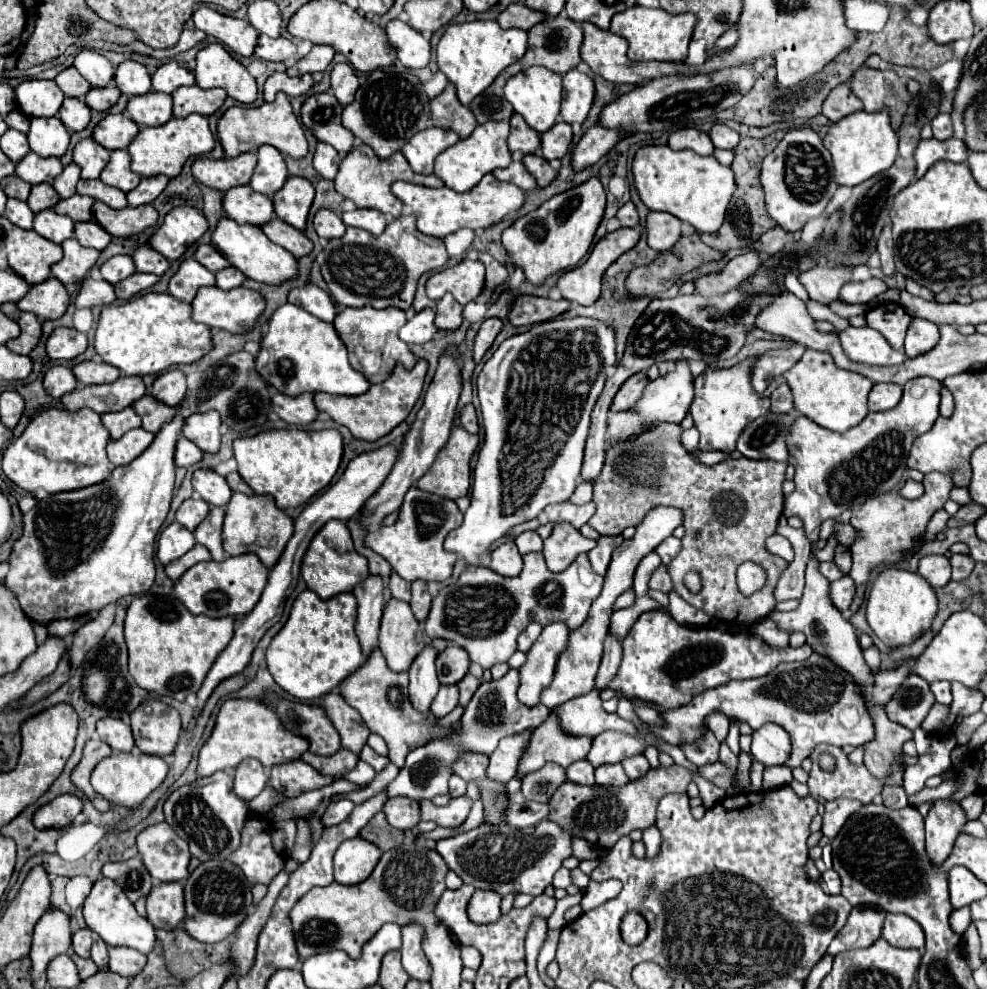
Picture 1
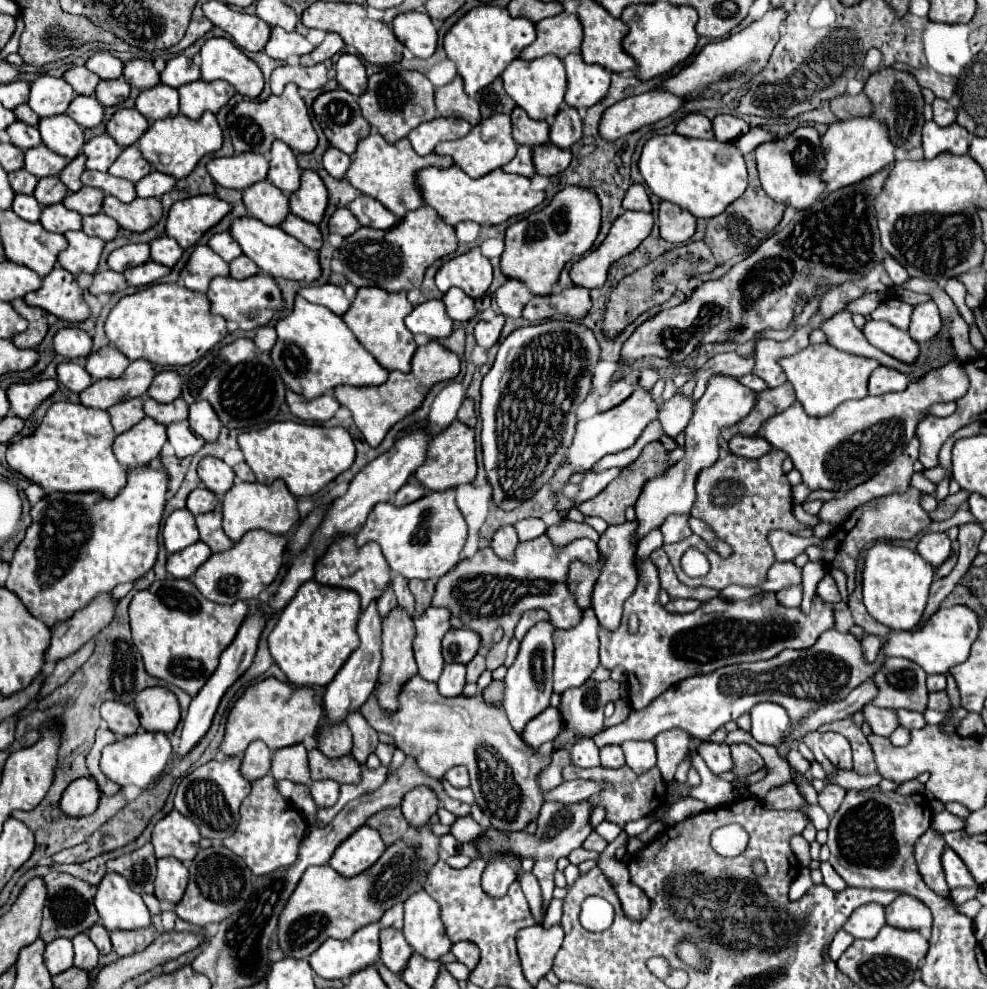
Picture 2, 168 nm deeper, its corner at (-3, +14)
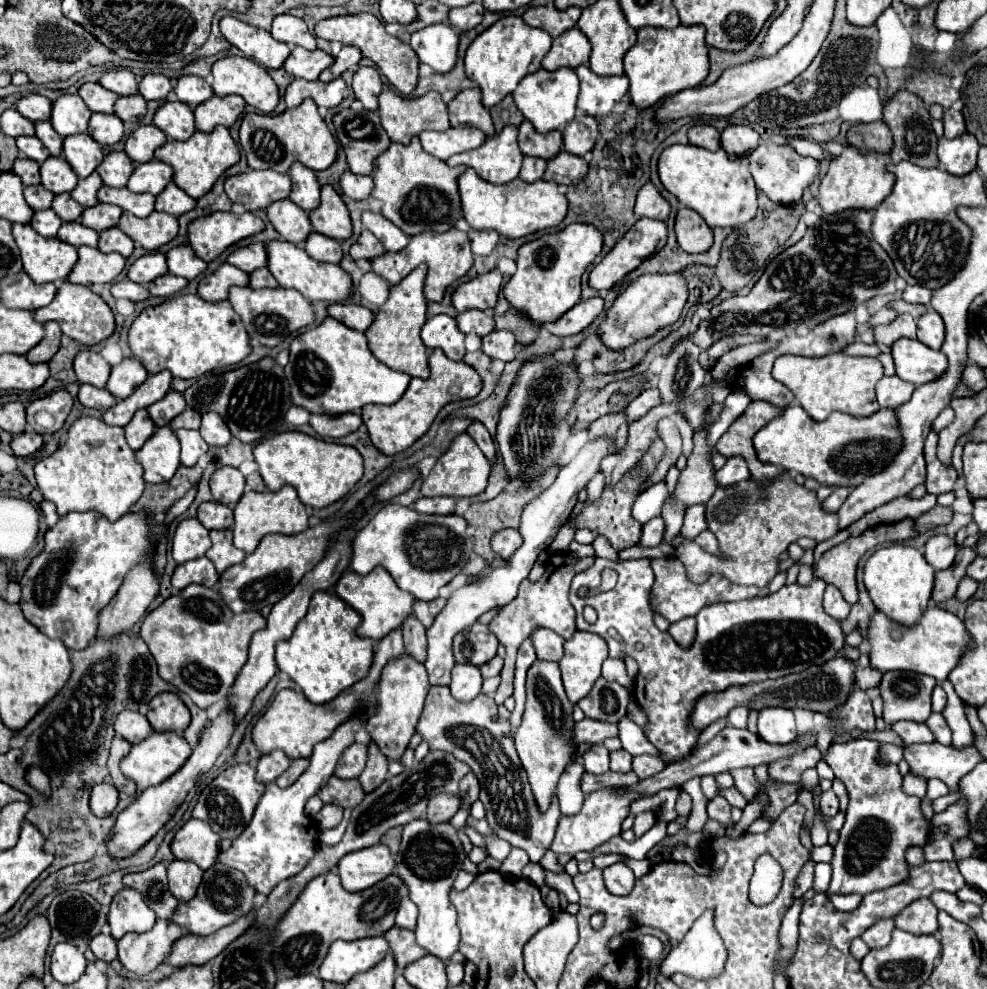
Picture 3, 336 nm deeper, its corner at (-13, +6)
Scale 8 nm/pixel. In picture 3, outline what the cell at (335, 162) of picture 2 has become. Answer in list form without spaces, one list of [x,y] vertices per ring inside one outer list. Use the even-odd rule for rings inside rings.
[[[344,172],[340,186],[348,198],[368,200],[372,194],[372,188],[374,188],[374,180],[372,180],[372,176],[356,176],[352,172]]]

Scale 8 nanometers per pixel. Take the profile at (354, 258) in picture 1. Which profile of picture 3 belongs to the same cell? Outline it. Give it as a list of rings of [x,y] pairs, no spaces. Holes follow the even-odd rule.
[[[452,228],[444,234],[436,234],[436,232],[422,232],[418,236],[410,238],[410,244],[400,250],[400,252],[386,252],[380,258],[372,260],[372,270],[380,276],[384,276],[388,282],[398,284],[402,278],[406,278],[414,268],[418,268],[418,264],[426,262],[430,272],[426,278],[426,286],[424,286],[424,296],[432,302],[440,302],[444,298],[444,292],[450,284],[454,284],[456,280],[464,278],[468,274],[468,270],[472,268],[472,252],[470,252],[470,244],[468,244],[468,234]]]

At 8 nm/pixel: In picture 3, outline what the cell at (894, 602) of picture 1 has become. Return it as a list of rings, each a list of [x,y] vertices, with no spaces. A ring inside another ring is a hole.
[[[898,542],[898,544],[878,548],[866,560],[864,586],[874,606],[882,610],[890,620],[904,626],[914,626],[930,602],[930,594],[934,588],[934,570],[922,556],[922,552],[918,552],[908,544]]]

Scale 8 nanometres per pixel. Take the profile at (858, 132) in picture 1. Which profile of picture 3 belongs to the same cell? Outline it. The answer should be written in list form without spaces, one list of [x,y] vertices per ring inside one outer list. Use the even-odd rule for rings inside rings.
[[[844,146],[844,152],[830,162],[830,168],[826,176],[820,182],[818,192],[818,204],[824,210],[824,214],[836,214],[844,212],[846,208],[858,208],[858,210],[876,210],[876,206],[882,204],[882,200],[892,190],[892,176],[884,170],[886,168],[886,156],[884,154],[860,154],[852,146]]]

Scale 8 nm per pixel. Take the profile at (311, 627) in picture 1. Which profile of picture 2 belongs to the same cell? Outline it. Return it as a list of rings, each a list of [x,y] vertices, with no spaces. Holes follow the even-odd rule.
[[[316,580],[304,582],[268,634],[270,654],[288,682],[296,686],[326,686],[360,644],[356,634],[358,614],[360,596],[356,592],[324,586]]]

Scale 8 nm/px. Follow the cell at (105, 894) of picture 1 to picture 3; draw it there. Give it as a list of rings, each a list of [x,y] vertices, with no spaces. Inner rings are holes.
[[[124,888],[114,896],[108,912],[108,924],[116,940],[120,940],[128,932],[146,932],[154,926],[154,922],[156,914],[148,908],[144,898],[136,890]]]

